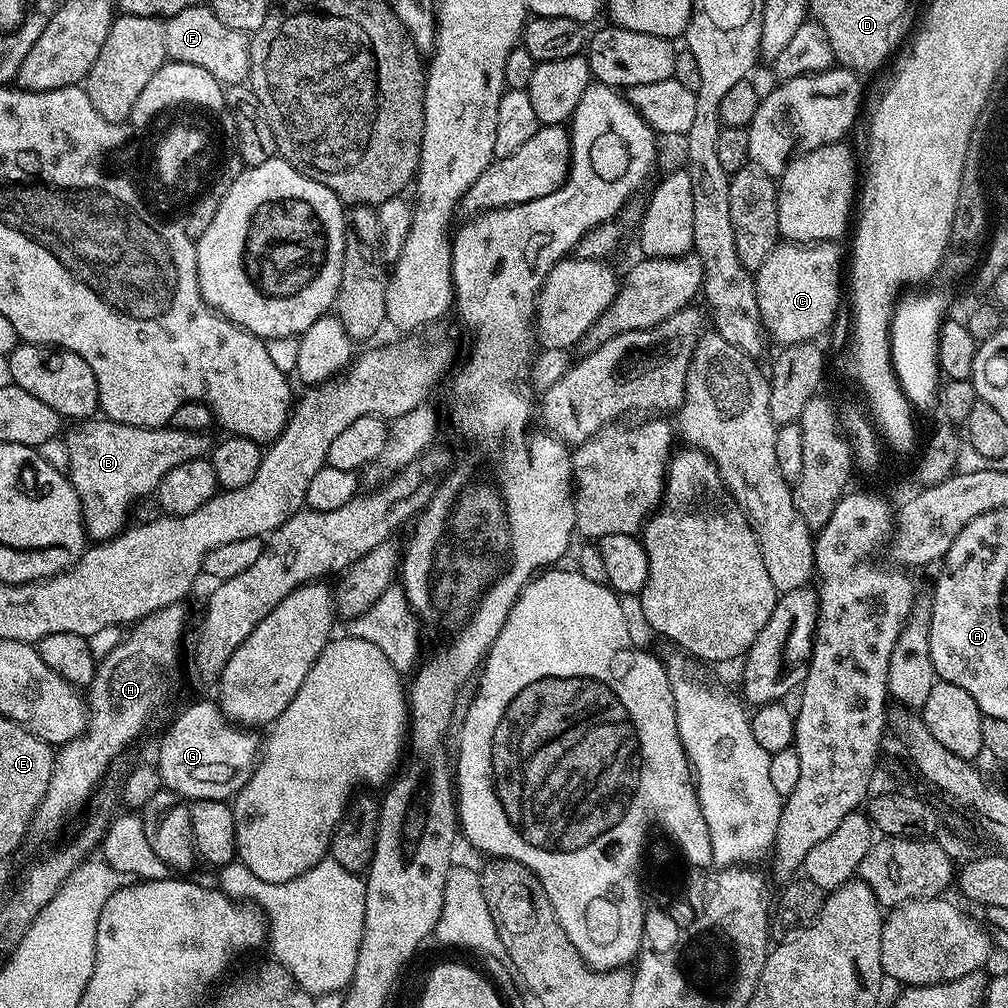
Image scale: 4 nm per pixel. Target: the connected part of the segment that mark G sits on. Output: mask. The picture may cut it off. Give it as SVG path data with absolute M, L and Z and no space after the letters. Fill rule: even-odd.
M200 700L197 704L192 704L189 708L184 708L176 716L176 721L172 724L172 729L165 734L160 740L160 749L156 752L154 757L154 763L156 769L160 771L160 783L169 792L176 793L177 796L183 798L188 802L195 802L197 800L223 800L227 801L229 798L235 797L237 792L242 790L242 786L252 776L252 771L256 769L256 762L258 759L258 736L257 733L252 730L245 730L243 727L234 726L232 721L226 719L224 711L221 710L219 703L213 702L212 704L208 700Z

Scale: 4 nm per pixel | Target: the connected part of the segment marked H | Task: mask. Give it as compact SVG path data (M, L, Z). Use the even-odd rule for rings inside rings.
M183 603L171 604L150 614L145 620L136 621L131 625L129 632L132 633L129 636L127 633L110 654L99 657L92 683L86 689L88 729L69 744L59 745L50 786L46 786L46 794L36 811L35 831L56 832L80 807L81 811L101 787L100 779L107 774L108 767L123 754L127 744L134 743L147 730L152 715L167 702L168 695L172 692L172 679L176 676L176 663L179 660L181 663L182 660L182 641L185 639L184 607Z

